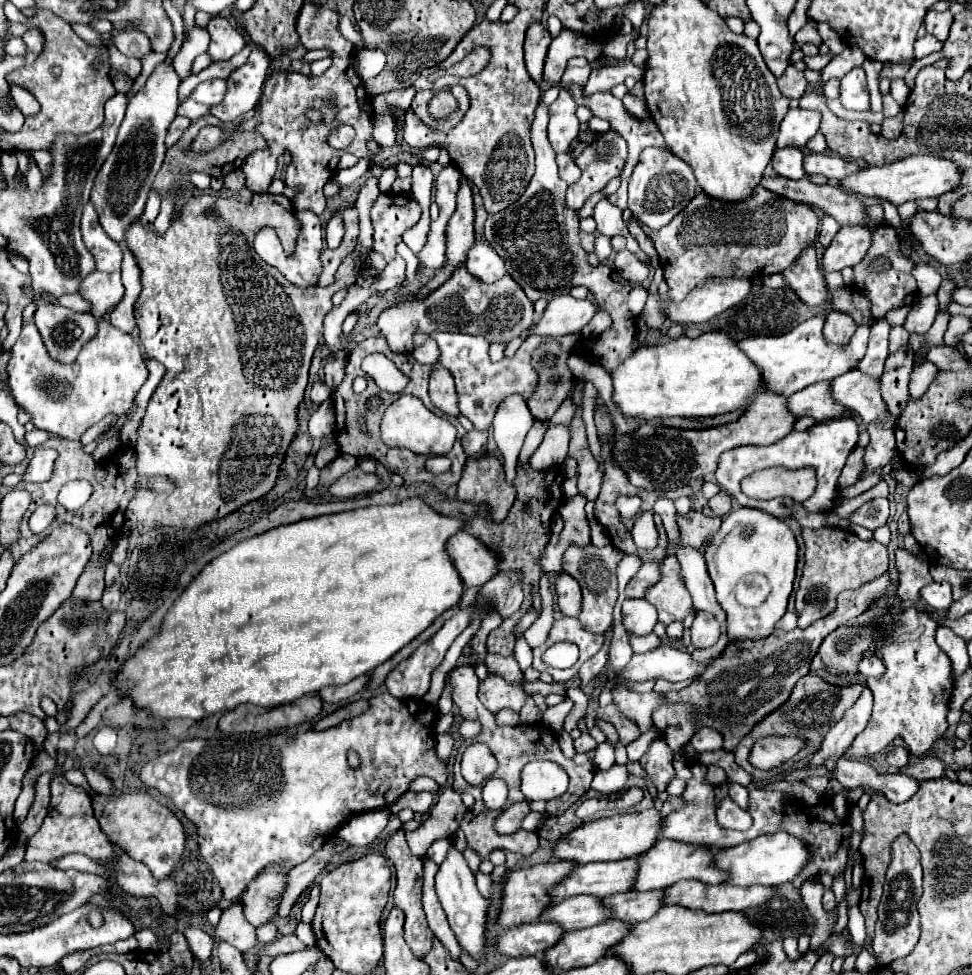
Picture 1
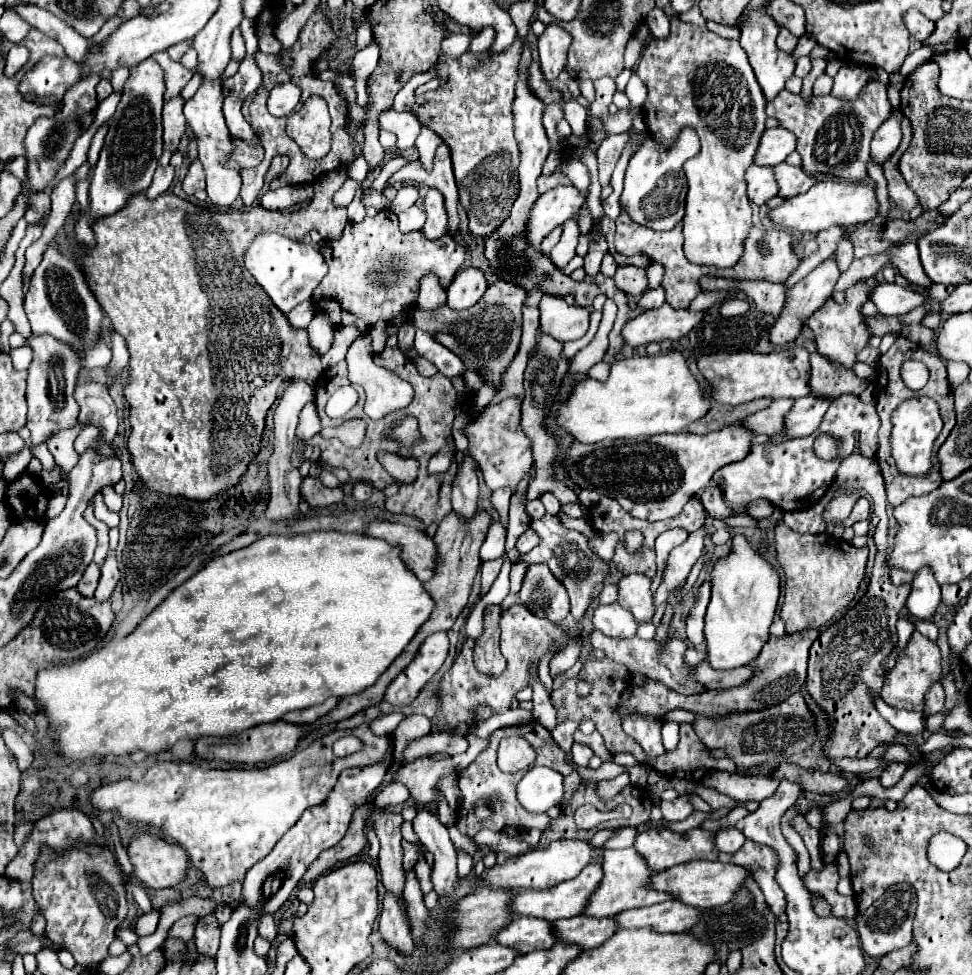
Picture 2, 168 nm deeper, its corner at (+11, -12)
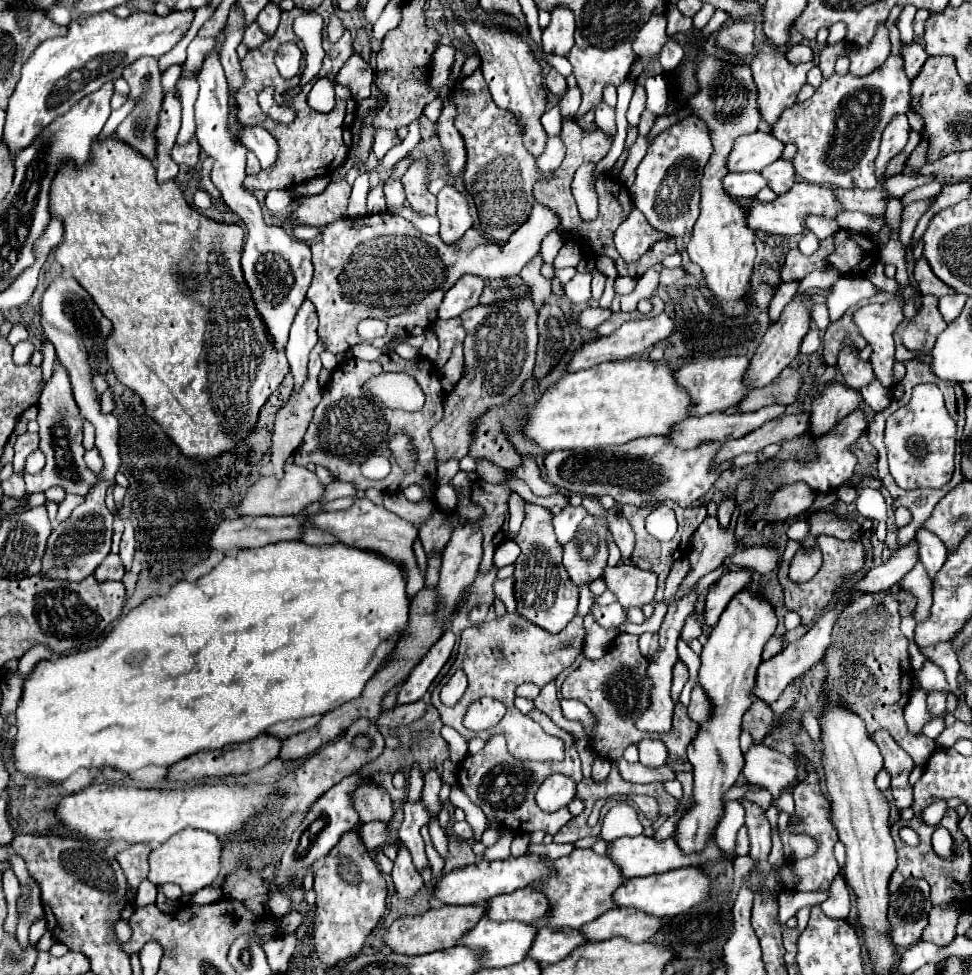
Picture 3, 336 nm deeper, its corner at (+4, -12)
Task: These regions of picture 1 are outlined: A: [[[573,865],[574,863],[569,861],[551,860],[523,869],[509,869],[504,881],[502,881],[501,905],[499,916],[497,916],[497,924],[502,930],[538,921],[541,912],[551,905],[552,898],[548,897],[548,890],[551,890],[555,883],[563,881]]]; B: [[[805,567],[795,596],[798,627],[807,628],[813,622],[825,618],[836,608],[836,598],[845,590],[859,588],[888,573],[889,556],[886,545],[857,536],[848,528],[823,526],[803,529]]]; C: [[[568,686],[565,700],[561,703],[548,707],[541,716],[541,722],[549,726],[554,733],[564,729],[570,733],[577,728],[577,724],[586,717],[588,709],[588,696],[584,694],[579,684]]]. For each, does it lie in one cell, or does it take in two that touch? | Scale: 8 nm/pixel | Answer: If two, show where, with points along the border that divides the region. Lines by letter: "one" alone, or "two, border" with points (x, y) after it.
A: one
B: one
C: two, border (566, 698), (572, 702), (572, 706), (564, 718), (563, 728)

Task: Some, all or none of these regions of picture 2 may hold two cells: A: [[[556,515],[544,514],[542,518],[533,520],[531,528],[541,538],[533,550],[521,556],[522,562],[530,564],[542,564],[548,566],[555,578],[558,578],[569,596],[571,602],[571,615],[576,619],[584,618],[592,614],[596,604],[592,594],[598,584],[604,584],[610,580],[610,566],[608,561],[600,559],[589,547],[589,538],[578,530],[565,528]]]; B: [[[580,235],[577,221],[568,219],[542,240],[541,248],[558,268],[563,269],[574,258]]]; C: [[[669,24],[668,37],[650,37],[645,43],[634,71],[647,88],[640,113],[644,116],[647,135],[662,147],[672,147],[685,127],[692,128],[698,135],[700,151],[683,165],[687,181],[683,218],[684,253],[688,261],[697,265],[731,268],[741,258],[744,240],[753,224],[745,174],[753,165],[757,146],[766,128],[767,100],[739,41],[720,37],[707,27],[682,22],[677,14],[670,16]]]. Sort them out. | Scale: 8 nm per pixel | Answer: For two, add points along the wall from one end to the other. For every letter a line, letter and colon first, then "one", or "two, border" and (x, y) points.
A: one
B: two, border (563, 225), (560, 237), (549, 251), (549, 255)
C: one

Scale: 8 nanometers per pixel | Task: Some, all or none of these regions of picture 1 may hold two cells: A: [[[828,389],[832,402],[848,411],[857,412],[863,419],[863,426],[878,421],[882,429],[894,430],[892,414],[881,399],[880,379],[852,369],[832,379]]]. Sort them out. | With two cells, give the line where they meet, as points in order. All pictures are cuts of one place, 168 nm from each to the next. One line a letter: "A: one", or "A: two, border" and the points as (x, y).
A: one

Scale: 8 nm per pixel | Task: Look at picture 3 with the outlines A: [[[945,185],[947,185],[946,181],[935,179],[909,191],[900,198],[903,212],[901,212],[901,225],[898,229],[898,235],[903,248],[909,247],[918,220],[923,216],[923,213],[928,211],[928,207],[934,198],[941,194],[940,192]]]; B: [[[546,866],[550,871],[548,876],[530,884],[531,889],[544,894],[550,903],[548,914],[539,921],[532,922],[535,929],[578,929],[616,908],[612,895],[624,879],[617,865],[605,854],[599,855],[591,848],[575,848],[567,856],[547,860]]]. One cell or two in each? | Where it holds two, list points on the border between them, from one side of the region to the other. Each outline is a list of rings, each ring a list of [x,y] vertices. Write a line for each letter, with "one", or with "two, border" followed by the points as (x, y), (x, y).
A: two, border (933, 198), (926, 197), (920, 200), (913, 200), (903, 208)
B: one

